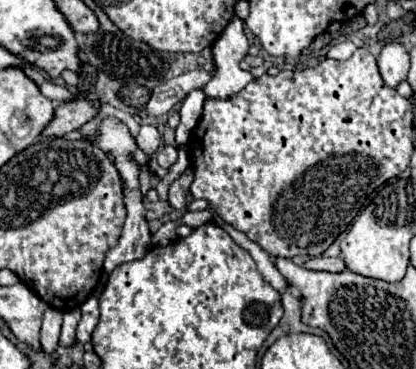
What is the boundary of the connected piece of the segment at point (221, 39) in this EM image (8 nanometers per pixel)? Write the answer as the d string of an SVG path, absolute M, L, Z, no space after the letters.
M234 17L228 27L218 35L216 43L212 45L212 51L218 71L204 85L204 93L208 97L226 99L244 89L253 80L252 75L243 74L239 66L240 61L248 55L248 41L244 35L242 21L238 17Z

